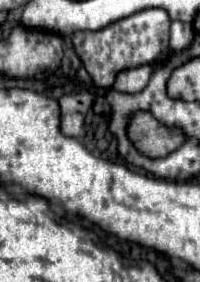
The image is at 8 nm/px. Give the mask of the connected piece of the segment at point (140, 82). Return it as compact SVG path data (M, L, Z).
M141 65L141 67L133 67L133 69L125 69L117 75L113 89L121 91L121 93L139 93L145 89L153 67L151 65Z

